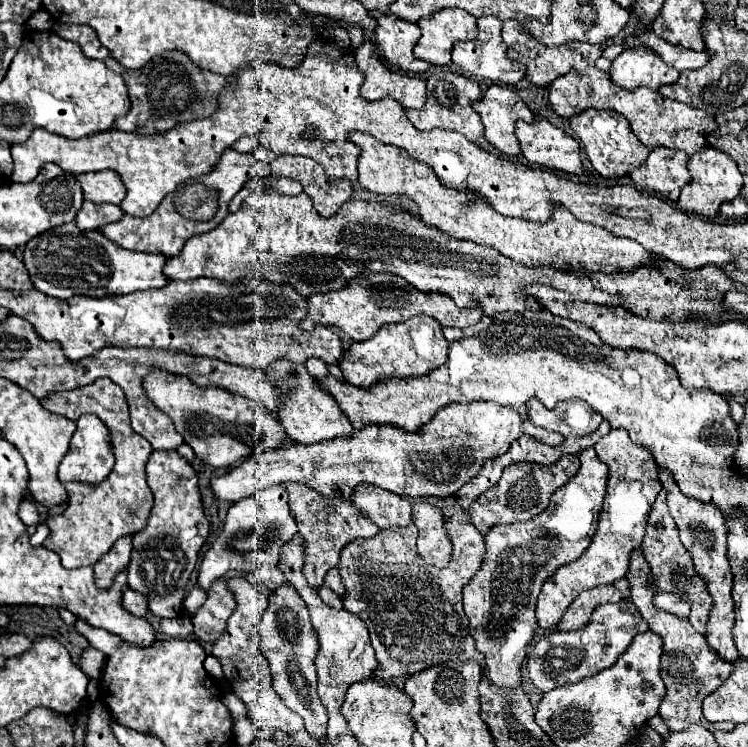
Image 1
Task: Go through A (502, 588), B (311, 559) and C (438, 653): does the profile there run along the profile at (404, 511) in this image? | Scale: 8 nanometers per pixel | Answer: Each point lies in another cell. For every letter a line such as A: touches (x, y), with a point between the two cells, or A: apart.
A: apart
B: touches (365, 514)
C: touches (396, 525)

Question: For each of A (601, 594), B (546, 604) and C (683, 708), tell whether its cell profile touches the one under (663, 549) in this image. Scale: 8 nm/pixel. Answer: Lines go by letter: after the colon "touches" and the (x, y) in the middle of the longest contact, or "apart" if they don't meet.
A: apart
B: touches (647, 517)
C: touches (650, 570)

